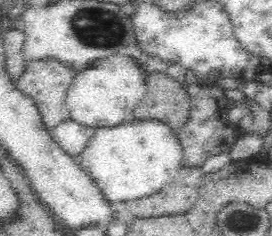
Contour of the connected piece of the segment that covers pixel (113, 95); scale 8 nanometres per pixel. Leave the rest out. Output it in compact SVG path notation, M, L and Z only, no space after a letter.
M125 54L98 57L75 73L65 97L65 107L69 117L88 127L118 125L133 117L137 103L146 95L146 85L147 73L135 57Z

